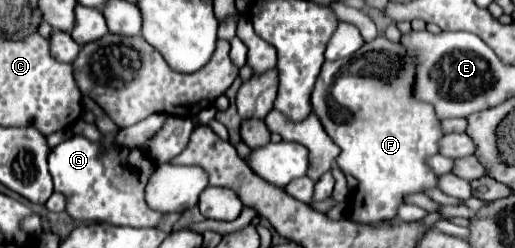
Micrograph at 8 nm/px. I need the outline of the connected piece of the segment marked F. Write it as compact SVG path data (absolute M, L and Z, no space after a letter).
M384 36L378 38L380 46L364 44L352 58L324 62L310 98L312 108L320 116L320 122L324 124L328 136L342 148L342 154L336 158L338 166L344 174L352 174L358 180L358 188L350 197L350 218L368 224L396 218L398 208L404 204L406 196L420 194L438 186L438 176L428 166L428 158L440 152L440 140L444 136L434 106L420 102L414 96L414 56L402 42L392 42Z

